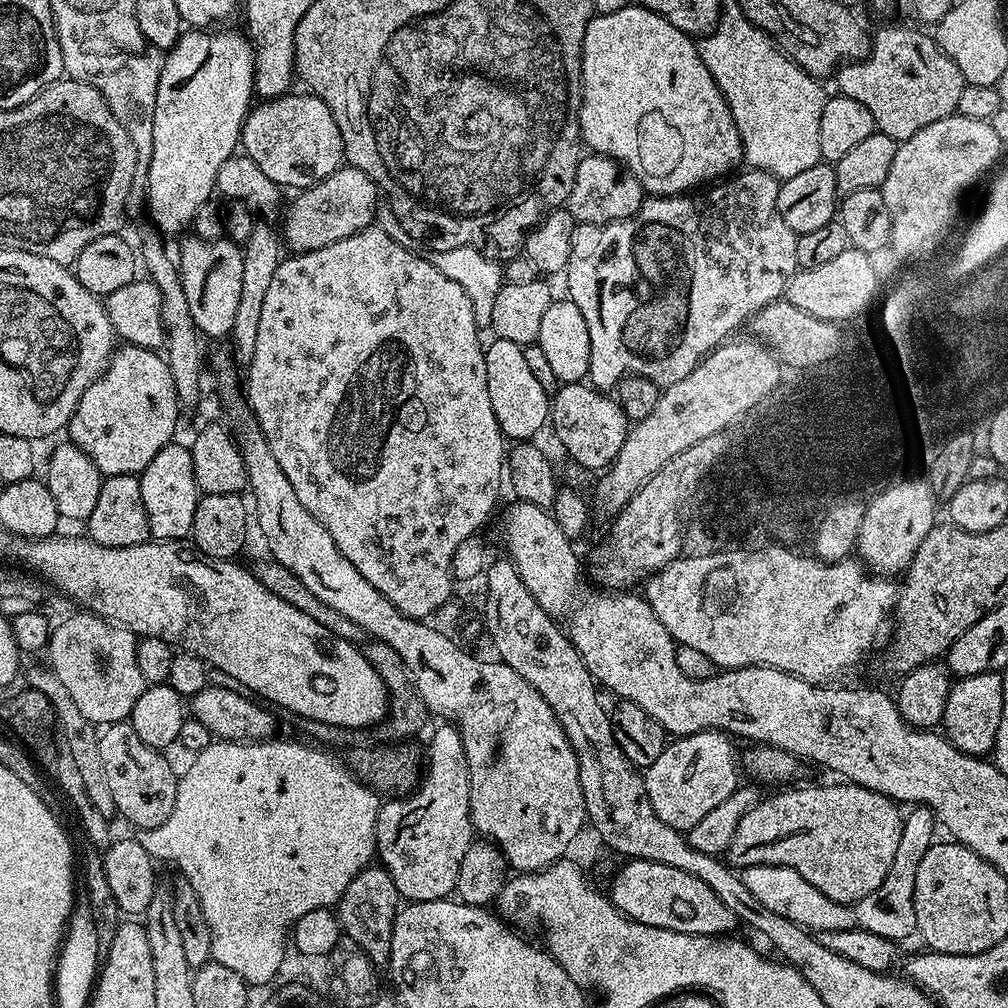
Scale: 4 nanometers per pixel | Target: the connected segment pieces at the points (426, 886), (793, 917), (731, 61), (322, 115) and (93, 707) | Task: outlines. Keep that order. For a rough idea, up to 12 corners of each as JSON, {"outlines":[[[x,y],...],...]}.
{"outlines":[[[460,731],[428,740],[418,787],[381,803],[379,863],[408,902],[456,891],[472,845]],[[935,812],[905,815],[882,886],[838,903],[790,867],[741,869],[768,910],[815,933],[870,930],[903,942],[917,933],[919,863]],[[761,28],[701,39],[743,163],[783,182],[821,163],[826,91]],[[322,98],[257,103],[242,152],[281,189],[345,163]],[[87,610],[52,629],[47,663],[95,726],[146,685],[135,632]]]}

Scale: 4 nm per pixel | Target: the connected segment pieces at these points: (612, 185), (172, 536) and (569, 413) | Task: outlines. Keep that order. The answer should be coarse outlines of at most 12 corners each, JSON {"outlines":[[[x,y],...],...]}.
{"outlines":[[[609,156],[581,159],[568,213],[577,224],[630,218],[640,179]],[[191,448],[139,473],[153,541],[184,540],[201,491]],[[591,383],[560,384],[550,428],[576,464],[604,470],[630,421]]]}

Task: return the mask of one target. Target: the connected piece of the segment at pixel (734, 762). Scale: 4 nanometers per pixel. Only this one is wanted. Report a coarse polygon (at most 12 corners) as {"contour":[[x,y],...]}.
{"contour":[[727,732],[665,743],[650,806],[687,834],[741,783]]}

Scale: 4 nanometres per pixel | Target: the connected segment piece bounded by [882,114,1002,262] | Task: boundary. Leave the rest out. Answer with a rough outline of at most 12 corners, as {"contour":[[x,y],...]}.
{"contour":[[986,120],[899,141],[882,191],[891,251],[916,262],[996,164]]}

